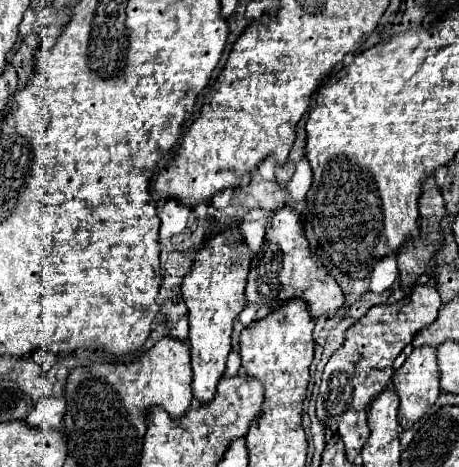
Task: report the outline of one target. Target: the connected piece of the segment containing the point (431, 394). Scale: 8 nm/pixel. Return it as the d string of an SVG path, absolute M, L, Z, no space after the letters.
M422 347L412 349L412 353L406 357L404 365L394 373L392 377L394 389L400 397L400 411L398 411L398 423L402 429L410 429L438 399L440 385L438 385L438 367L436 367L436 349Z

